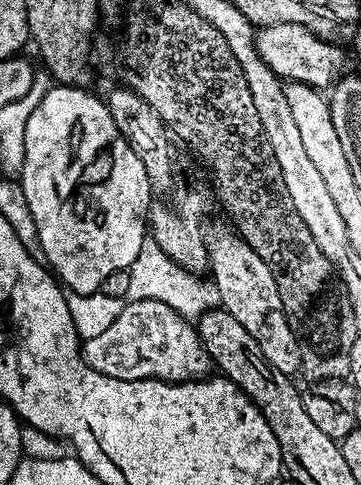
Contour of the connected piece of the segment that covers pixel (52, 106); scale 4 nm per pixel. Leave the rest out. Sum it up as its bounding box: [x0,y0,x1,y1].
[21,84,153,294]

